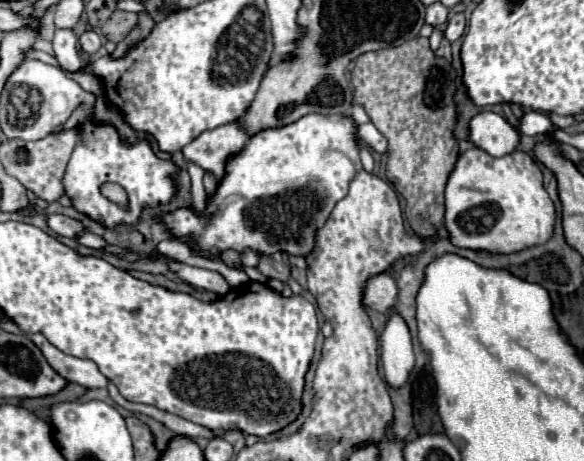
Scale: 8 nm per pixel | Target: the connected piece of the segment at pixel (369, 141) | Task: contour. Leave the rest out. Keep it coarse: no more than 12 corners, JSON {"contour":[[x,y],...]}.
{"contour":[[368,121],[358,135],[376,153],[386,153],[386,137]]}

